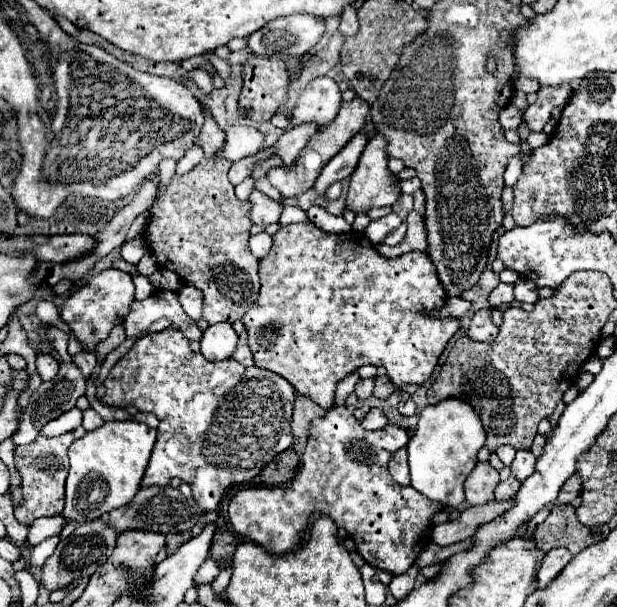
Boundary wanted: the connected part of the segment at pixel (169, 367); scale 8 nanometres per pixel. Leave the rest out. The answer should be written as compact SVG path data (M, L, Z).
M169 327L161 333L151 333L143 339L139 339L131 349L129 353L125 353L115 365L113 369L109 371L109 375L105 377L103 381L105 385L105 397L101 399L107 407L137 407L139 411L145 411L145 413L153 413L157 419L159 419L159 429L157 429L157 443L153 447L153 455L151 455L151 461L149 461L149 467L145 471L145 477L143 477L143 487L147 485L161 485L165 487L169 483L171 477L179 477L183 479L185 483L191 485L191 491L193 491L193 499L199 503L199 507L203 511L213 511L221 497L225 495L225 491L235 485L235 483L247 483L251 481L267 463L271 463L281 451L285 451L287 447L293 445L293 435L291 435L291 411L293 411L293 399L295 399L295 389L293 385L289 385L283 377L271 373L271 371L265 371L265 369L259 369L259 367L245 367L245 365L239 365L235 359L225 359L225 361L219 361L219 363L211 363L207 361L201 353L195 353L191 351L189 347L189 339L179 333L179 329L175 327Z

